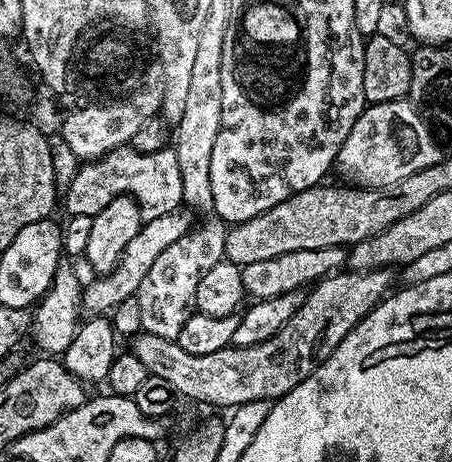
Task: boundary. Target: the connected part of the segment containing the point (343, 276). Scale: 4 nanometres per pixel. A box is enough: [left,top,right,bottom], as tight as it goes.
[130,269,392,409]

